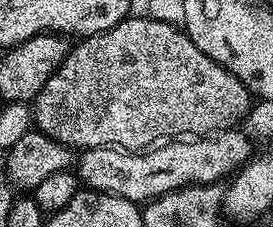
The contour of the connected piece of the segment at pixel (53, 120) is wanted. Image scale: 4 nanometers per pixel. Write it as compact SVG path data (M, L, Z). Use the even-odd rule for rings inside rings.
M127 17L122 19L112 29L101 31L99 35L87 35L81 41L69 48L66 52L66 60L44 81L44 89L32 101L32 123L37 130L43 131L48 137L60 141L71 149L89 149L92 147L121 147L124 151L144 151L159 141L170 141L175 137L210 137L219 131L228 131L237 128L245 120L250 112L252 96L250 90L237 79L232 72L226 70L208 53L201 51L198 46L186 36L181 26L174 26L164 21L143 17L134 19Z

